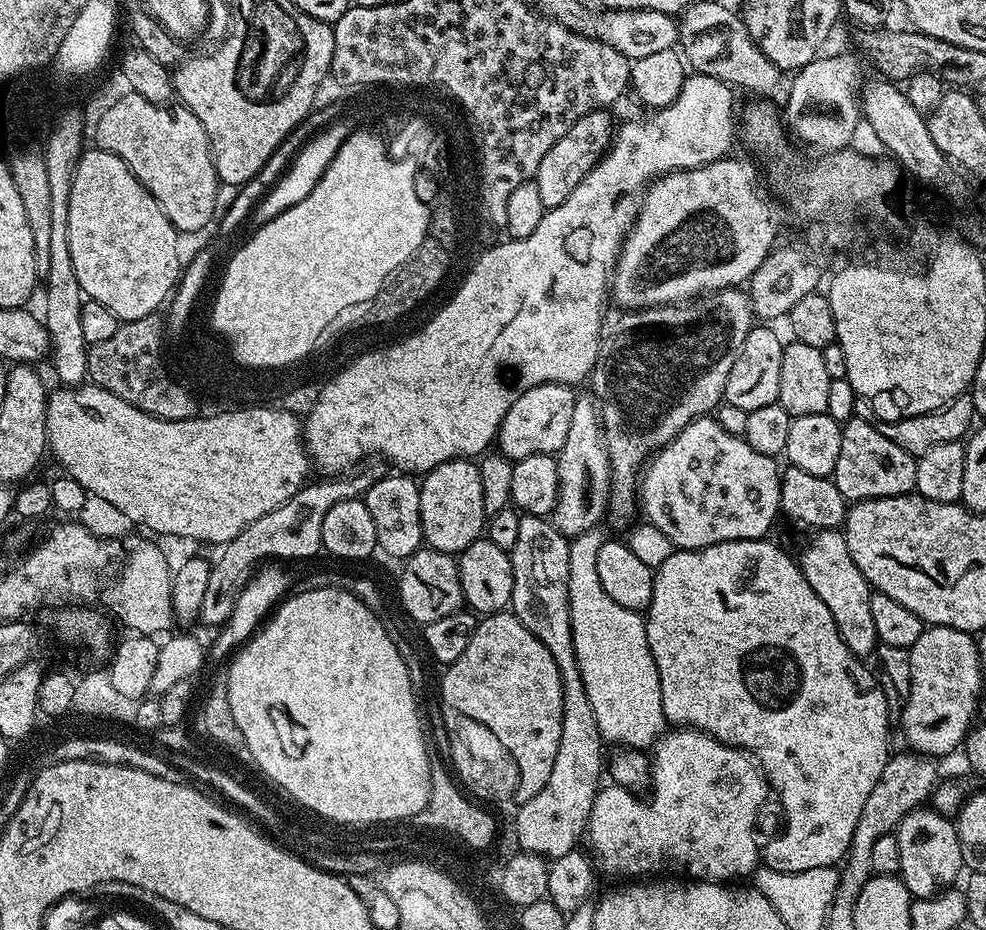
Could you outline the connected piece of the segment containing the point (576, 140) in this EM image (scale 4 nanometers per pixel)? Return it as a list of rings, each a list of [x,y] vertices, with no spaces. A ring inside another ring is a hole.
[[[597,110],[578,118],[578,122],[574,122],[574,126],[570,126],[570,130],[566,130],[566,134],[558,138],[554,146],[550,146],[550,151],[542,157],[542,162],[538,162],[534,181],[545,209],[557,208],[562,202],[566,202],[570,190],[574,190],[574,186],[578,186],[582,178],[586,178],[588,171],[608,151],[614,139],[614,124],[612,128],[610,113],[608,110]]]

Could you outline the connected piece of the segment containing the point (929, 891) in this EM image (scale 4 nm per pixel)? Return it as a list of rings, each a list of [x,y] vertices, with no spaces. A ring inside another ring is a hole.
[[[919,806],[905,814],[895,828],[894,835],[902,857],[898,875],[911,896],[917,900],[930,898],[955,885],[952,883],[956,875],[962,872],[964,859],[956,825],[949,817],[931,806]]]

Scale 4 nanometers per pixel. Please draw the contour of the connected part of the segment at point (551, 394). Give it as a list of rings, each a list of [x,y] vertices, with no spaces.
[[[543,384],[526,390],[526,394],[522,394],[510,410],[506,410],[506,418],[502,418],[495,438],[499,455],[515,462],[539,452],[547,456],[558,453],[569,433],[576,398],[577,393],[567,384]]]

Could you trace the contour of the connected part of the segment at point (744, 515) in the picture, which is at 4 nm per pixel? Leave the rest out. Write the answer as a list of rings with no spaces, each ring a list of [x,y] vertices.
[[[711,415],[700,416],[697,420],[691,420],[686,427],[681,430],[665,448],[661,448],[647,461],[646,467],[642,472],[642,479],[638,484],[638,504],[645,512],[647,523],[658,526],[658,530],[662,530],[662,534],[666,534],[666,538],[670,538],[670,542],[677,549],[687,550],[690,548],[705,548],[706,546],[714,546],[718,542],[734,542],[735,540],[762,540],[769,535],[768,531],[772,528],[776,516],[781,515],[780,511],[780,477],[781,469],[776,469],[777,461],[773,457],[766,454],[758,454],[758,450],[754,450],[754,446],[750,446],[744,441],[743,435],[735,436],[728,433],[716,418]]]

